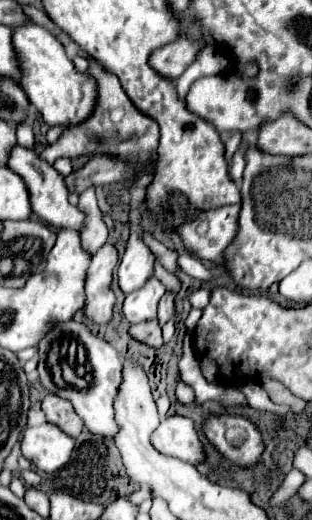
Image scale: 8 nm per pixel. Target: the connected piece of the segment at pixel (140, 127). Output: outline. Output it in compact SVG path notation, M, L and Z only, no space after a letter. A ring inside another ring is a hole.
M94 59L92 61L92 69L90 75L96 77L98 81L98 105L94 115L64 131L58 141L54 145L48 145L40 157L48 163L54 163L58 157L80 157L80 155L110 155L114 159L120 159L124 163L128 163L134 169L134 175L138 177L144 169L156 169L156 159L158 159L158 123L150 117L146 117L144 113L140 113L132 101L128 99L128 95L124 93L122 85L118 83L118 79L110 73L106 73Z

